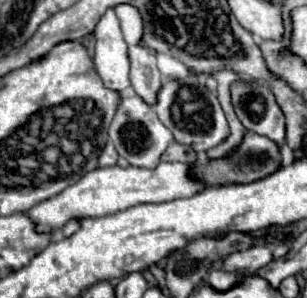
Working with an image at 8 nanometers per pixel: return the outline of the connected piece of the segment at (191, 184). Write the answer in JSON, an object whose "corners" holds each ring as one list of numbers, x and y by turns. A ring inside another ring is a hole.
{"corners":[[160,162,156,168,96,168,90,174,84,174,74,186,68,186,58,196,32,206,24,214,28,214,28,218,34,222,36,232,50,234,64,228,64,224,72,218,102,218,144,202,170,202,176,198,194,196,202,188,202,182,190,176,190,164,184,162]]}

